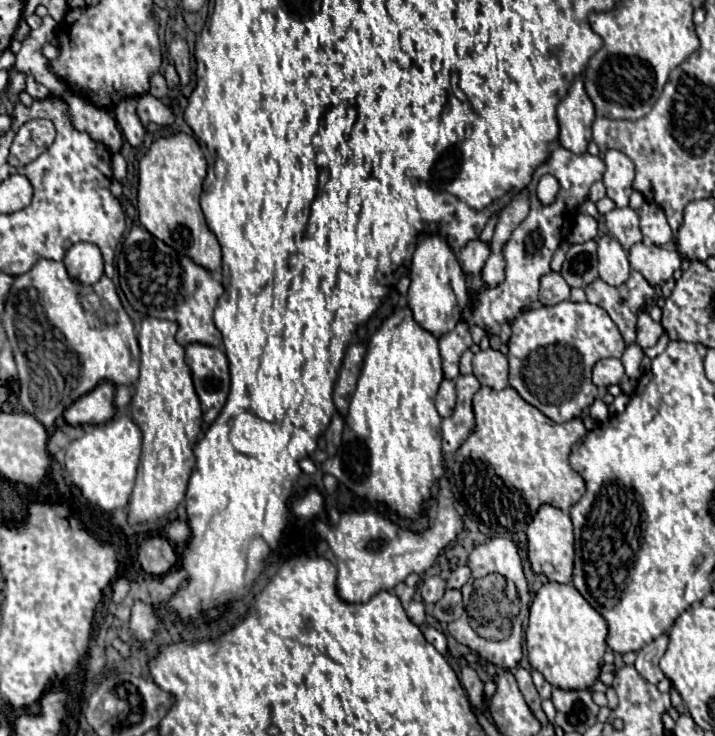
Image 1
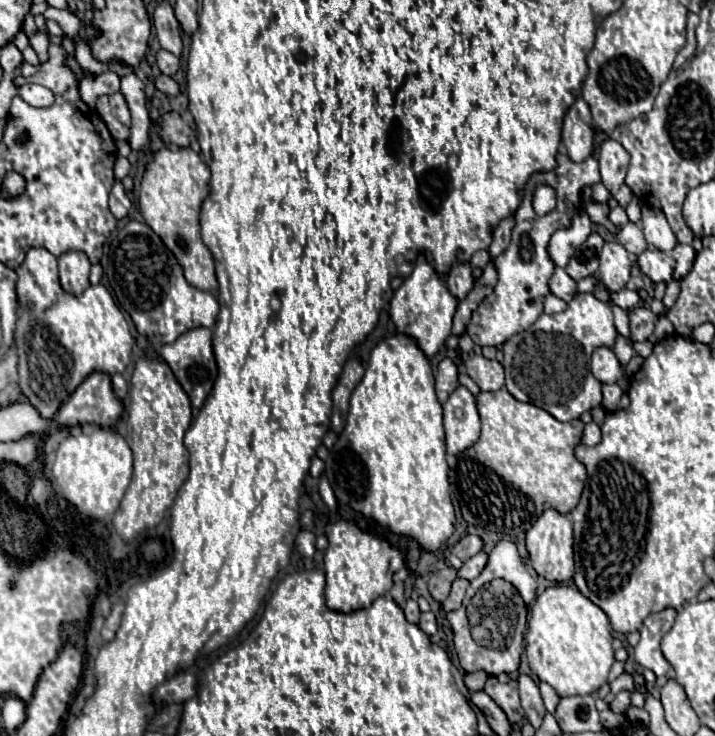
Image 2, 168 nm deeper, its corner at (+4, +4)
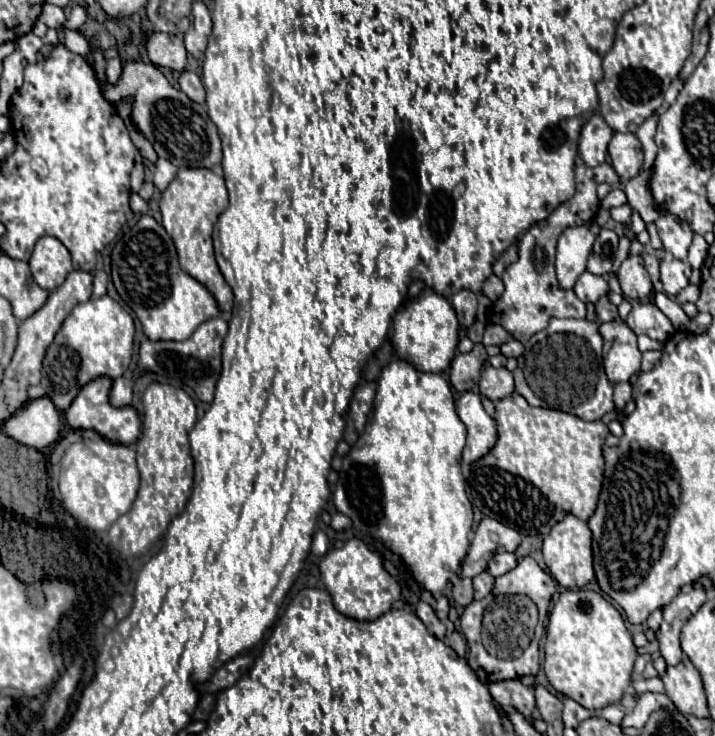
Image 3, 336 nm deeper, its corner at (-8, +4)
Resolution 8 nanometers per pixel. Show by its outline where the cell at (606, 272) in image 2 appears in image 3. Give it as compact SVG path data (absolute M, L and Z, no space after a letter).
M630 256L622 262L622 266L618 270L618 282L624 292L624 298L628 298L628 300L646 298L654 290L652 280L644 268L642 256Z

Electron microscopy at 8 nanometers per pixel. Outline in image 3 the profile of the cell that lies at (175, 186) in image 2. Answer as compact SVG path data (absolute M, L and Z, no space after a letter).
M182 168L178 170L178 178L168 186L168 190L162 194L160 200L160 212L162 212L162 224L170 238L174 240L178 262L184 272L188 272L192 278L196 278L206 290L216 298L218 308L222 312L232 310L232 288L226 284L216 260L214 260L214 248L212 248L212 228L218 220L218 216L228 206L228 192L222 176L216 176L208 168Z

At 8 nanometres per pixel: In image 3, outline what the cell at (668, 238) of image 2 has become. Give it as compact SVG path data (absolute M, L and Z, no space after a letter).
M663 212L656 220L658 236L664 244L664 250L670 252L674 258L686 262L688 248L692 244L692 228L686 222L672 216L669 212Z

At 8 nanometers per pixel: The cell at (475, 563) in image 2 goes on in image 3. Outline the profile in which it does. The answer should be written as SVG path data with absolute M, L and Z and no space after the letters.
M500 552L500 554L496 554L496 556L490 560L490 564L488 564L488 572L490 572L492 576L502 576L502 574L510 572L510 570L516 568L516 566L518 566L518 560L516 560L514 554Z

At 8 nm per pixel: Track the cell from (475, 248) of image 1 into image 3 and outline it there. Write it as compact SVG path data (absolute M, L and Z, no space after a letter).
M460 290L458 294L452 296L452 308L460 320L462 328L470 328L476 320L476 294L470 290Z

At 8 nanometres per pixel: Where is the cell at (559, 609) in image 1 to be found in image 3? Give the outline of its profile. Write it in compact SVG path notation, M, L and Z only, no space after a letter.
M562 590L558 602L550 612L550 622L546 628L546 646L544 646L544 670L548 682L566 698L576 700L588 710L602 710L610 704L622 700L624 690L632 682L634 660L638 652L632 642L622 614L598 592L592 590Z

